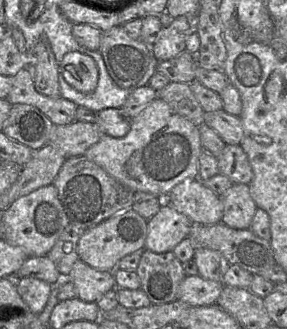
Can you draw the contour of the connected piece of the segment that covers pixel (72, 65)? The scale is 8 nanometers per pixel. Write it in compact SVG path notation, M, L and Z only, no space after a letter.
M71 51L59 64L59 73L66 82L82 93L93 92L98 84L98 68L89 55Z

